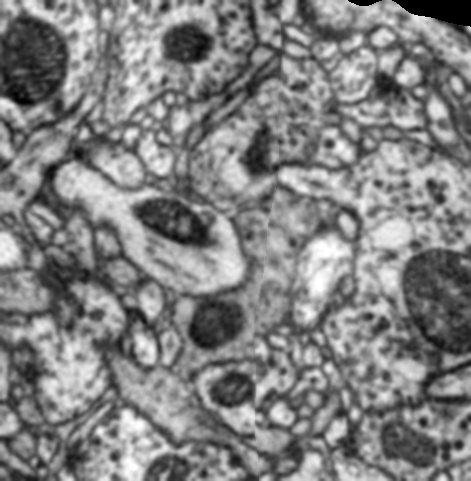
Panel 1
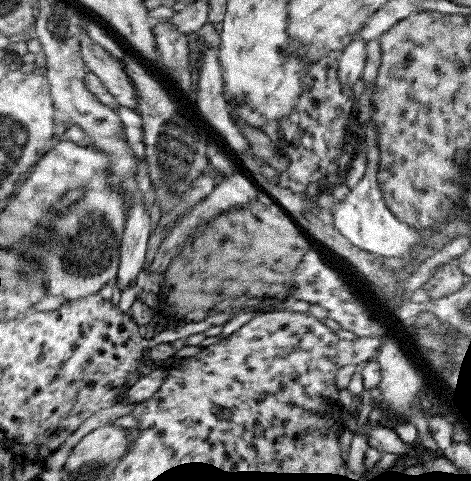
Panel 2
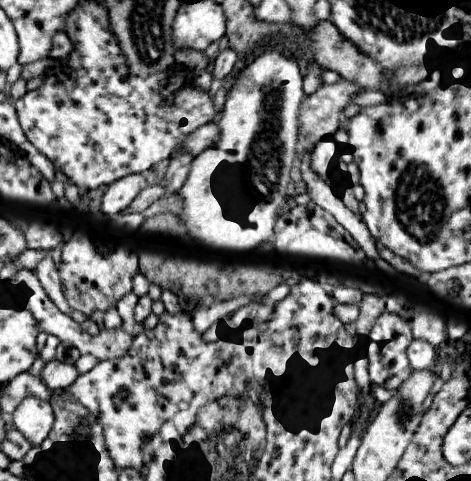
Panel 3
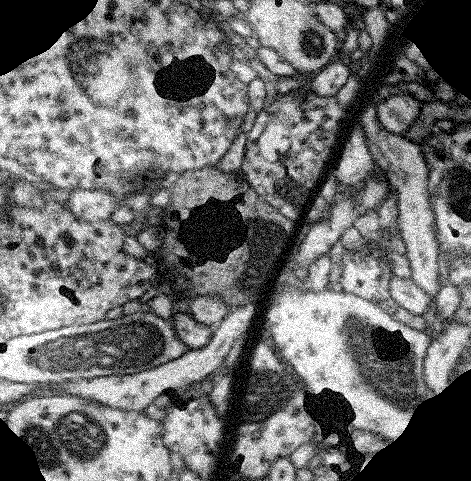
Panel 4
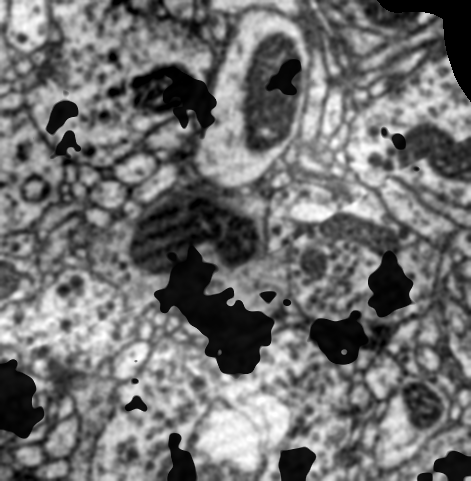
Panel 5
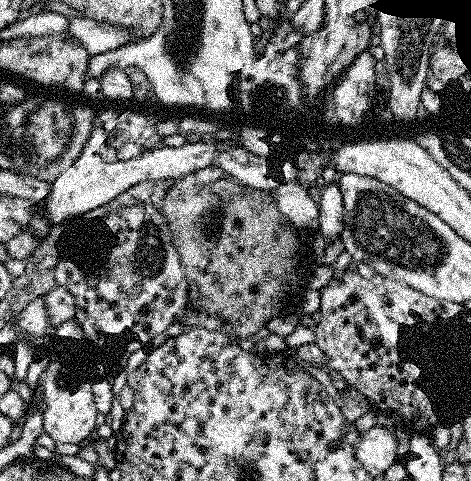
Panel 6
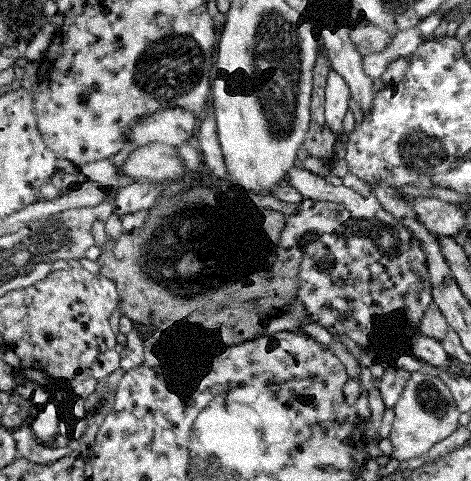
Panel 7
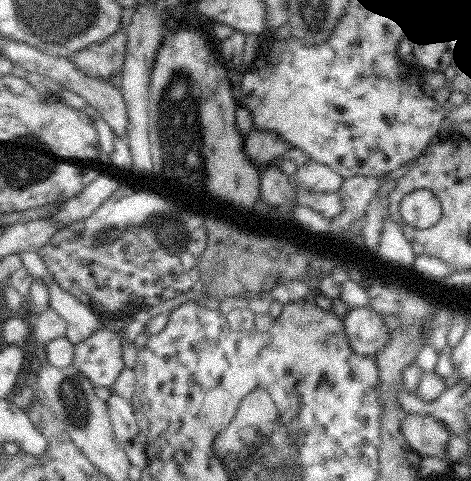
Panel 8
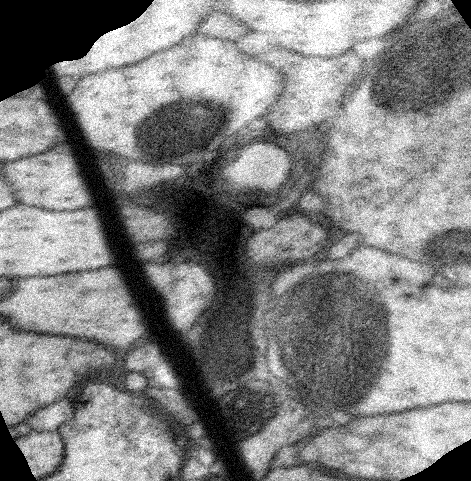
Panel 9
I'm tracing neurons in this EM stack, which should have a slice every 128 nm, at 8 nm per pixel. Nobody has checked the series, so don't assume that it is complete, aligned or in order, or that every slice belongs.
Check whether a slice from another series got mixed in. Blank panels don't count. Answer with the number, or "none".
9

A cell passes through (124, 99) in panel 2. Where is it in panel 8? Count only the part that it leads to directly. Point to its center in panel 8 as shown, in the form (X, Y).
(266, 149)

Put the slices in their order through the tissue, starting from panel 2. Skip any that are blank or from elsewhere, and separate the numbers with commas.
2, 6, 4, 7, 5, 8, 3, 1

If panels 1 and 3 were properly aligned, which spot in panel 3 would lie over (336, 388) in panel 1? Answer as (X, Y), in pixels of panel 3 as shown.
(106, 348)

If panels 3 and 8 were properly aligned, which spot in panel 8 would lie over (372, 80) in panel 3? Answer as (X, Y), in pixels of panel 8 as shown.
(87, 85)

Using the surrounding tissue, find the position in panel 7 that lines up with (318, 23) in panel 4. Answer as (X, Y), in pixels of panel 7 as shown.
(443, 406)

